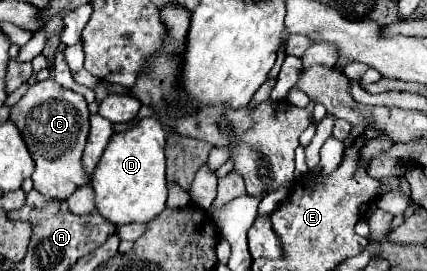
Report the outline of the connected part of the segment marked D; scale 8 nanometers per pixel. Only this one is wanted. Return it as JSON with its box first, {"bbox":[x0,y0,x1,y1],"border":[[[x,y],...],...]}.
{"bbox":[90,117,166,225],"border":[[[156,117],[138,119],[122,133],[114,133],[94,171],[90,185],[96,193],[98,213],[114,225],[146,223],[166,207],[166,133]]]}

